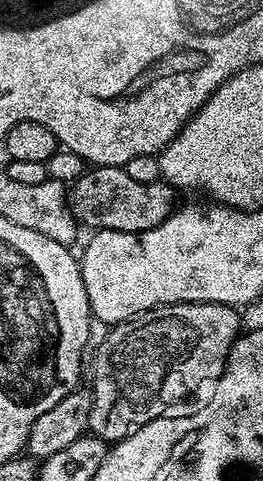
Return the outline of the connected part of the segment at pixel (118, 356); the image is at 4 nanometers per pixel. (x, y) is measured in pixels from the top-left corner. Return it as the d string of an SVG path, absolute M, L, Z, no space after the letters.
M170 303L135 315L108 330L105 345L97 353L89 386L91 412L88 415L90 434L104 441L118 441L133 434L138 427L154 419L164 418L174 403L191 395L202 383L210 384L222 375L231 347L241 334L240 312L220 303Z

